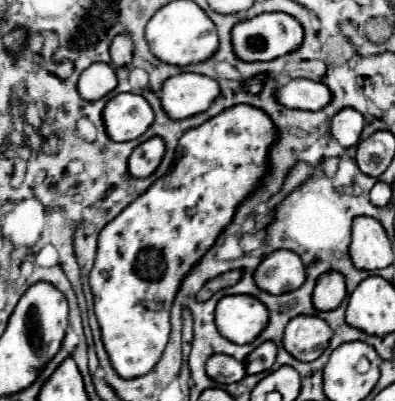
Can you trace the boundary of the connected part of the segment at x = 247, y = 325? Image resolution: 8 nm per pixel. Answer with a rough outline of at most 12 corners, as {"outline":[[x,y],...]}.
{"outline":[[247,294],[225,296],[215,324],[227,340],[249,344],[269,310]]}

